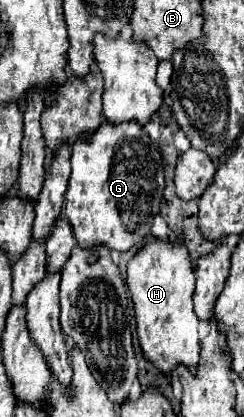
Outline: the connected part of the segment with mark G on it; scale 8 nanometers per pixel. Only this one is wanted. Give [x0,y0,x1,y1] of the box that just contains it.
[65,121,163,263]

